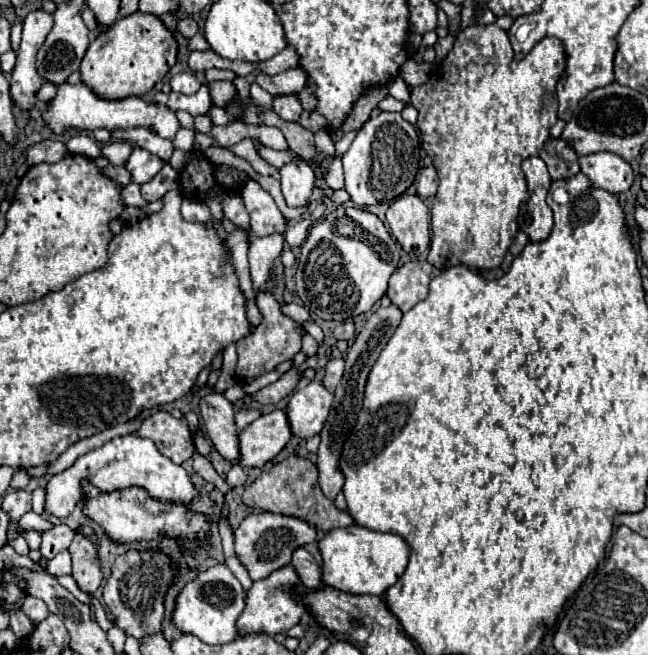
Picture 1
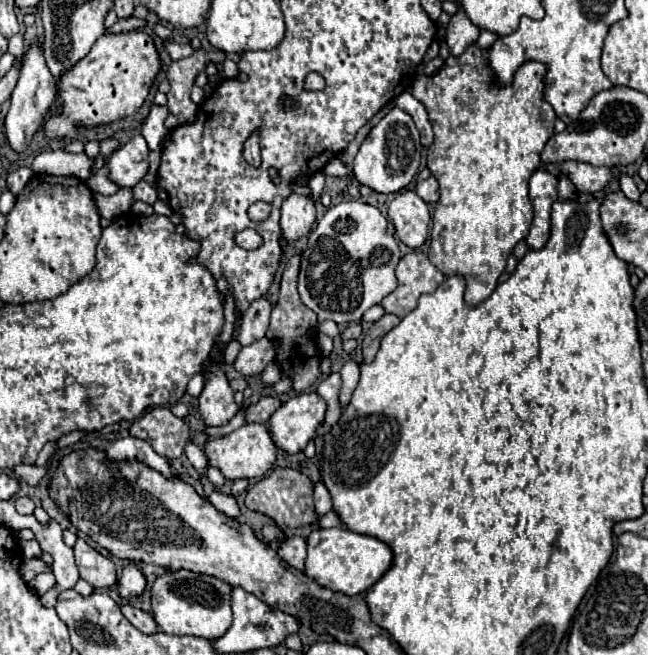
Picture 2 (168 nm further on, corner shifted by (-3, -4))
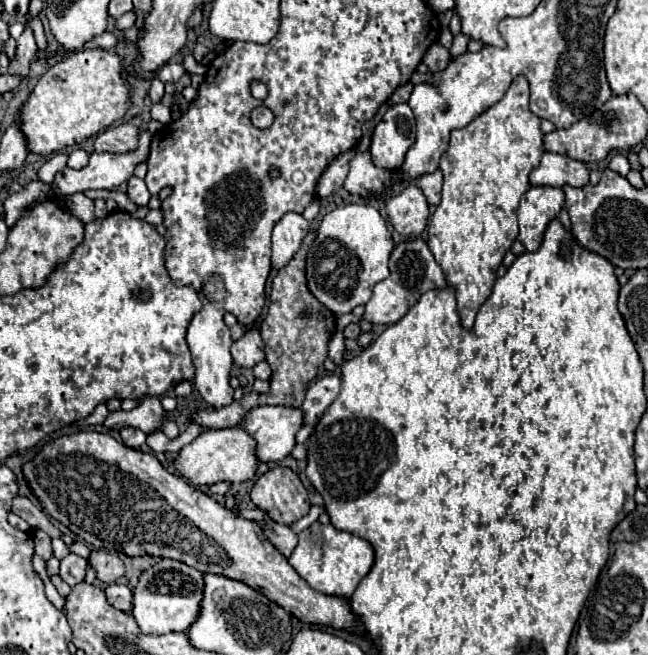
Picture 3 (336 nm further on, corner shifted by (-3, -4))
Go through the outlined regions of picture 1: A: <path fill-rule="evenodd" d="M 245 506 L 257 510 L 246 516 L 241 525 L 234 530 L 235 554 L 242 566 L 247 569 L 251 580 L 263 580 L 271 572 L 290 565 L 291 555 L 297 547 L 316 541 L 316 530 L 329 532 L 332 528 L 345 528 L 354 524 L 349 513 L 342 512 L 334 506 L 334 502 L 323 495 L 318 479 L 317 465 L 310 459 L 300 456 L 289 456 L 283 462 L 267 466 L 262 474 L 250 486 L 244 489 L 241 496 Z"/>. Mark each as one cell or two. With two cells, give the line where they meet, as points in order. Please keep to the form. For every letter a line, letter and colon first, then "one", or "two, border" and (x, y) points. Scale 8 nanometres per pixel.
A: two, border (257, 511), (263, 510), (293, 515), (310, 523), (316, 529)

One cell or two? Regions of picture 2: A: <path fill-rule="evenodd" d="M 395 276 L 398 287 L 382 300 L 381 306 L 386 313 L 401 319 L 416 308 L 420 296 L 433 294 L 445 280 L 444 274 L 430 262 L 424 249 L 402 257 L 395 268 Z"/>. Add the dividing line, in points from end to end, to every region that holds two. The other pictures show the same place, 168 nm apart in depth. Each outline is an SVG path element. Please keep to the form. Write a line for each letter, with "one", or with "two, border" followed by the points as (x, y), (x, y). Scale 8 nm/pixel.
A: one

